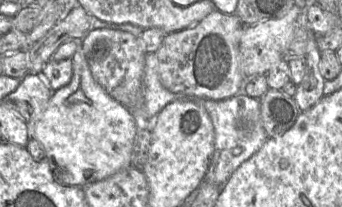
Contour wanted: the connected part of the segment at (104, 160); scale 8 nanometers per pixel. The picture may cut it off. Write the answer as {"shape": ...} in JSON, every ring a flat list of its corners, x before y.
{"shape":[[81,41,73,55,73,75,68,85,53,94,49,103,33,126,29,127,29,139,37,139,42,145,46,160,55,179,64,185,85,186,103,180,131,165,132,149,137,132,137,120,125,106,115,101,98,84,89,68]]}

